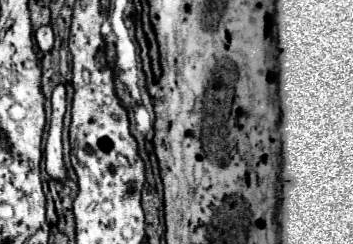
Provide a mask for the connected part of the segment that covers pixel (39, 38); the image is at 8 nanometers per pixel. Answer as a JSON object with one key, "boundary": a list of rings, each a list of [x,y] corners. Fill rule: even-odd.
{"boundary":[[[42,26],[42,28],[38,28],[36,34],[34,34],[34,38],[36,38],[38,48],[44,50],[44,52],[50,50],[52,44],[54,44],[54,34],[52,34],[52,28],[50,28],[50,26]]]}

